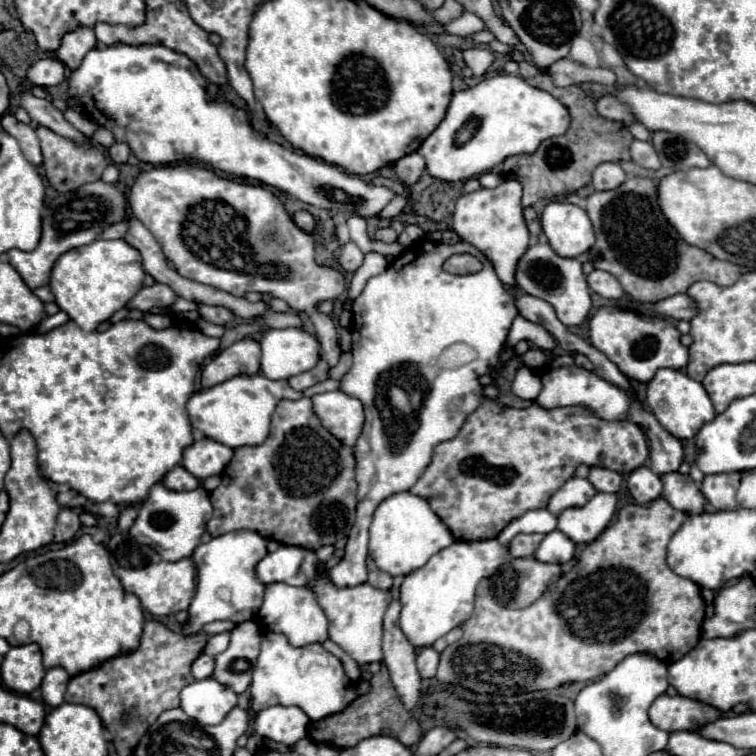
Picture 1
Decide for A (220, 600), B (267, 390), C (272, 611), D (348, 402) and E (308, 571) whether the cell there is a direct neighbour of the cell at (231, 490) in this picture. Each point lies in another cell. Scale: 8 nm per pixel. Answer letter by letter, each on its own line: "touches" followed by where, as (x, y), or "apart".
A: touches (242, 529)
B: touches (270, 422)
C: apart
D: touches (326, 427)
E: touches (298, 546)

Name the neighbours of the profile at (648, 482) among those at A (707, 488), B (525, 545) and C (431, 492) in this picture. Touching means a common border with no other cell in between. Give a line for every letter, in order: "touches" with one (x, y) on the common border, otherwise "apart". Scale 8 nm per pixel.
A: apart
B: apart
C: touches (633, 469)

